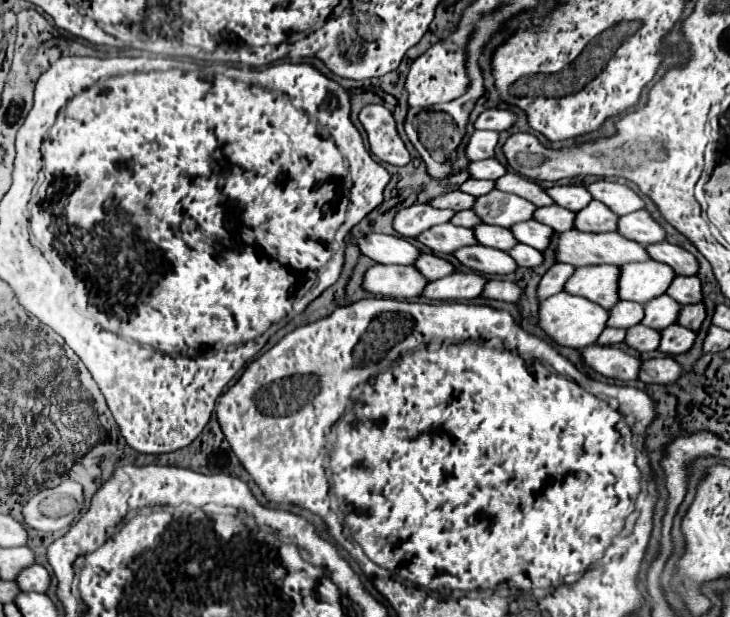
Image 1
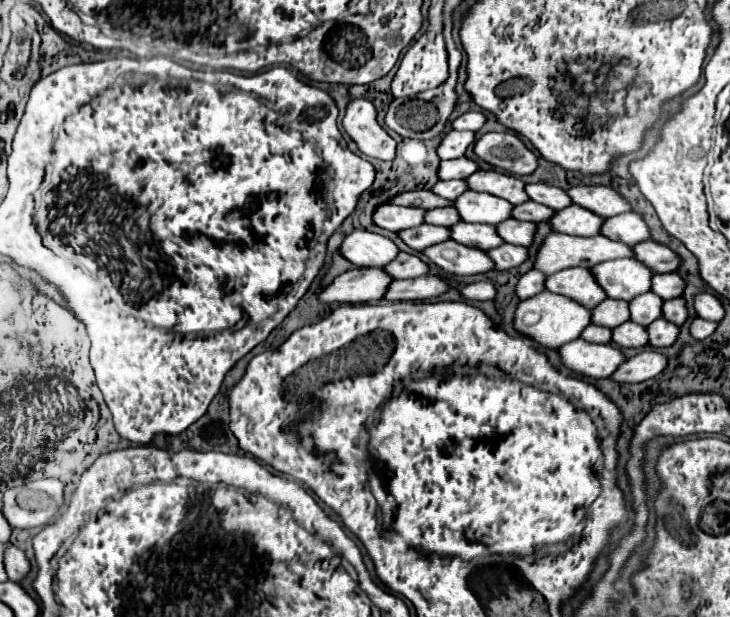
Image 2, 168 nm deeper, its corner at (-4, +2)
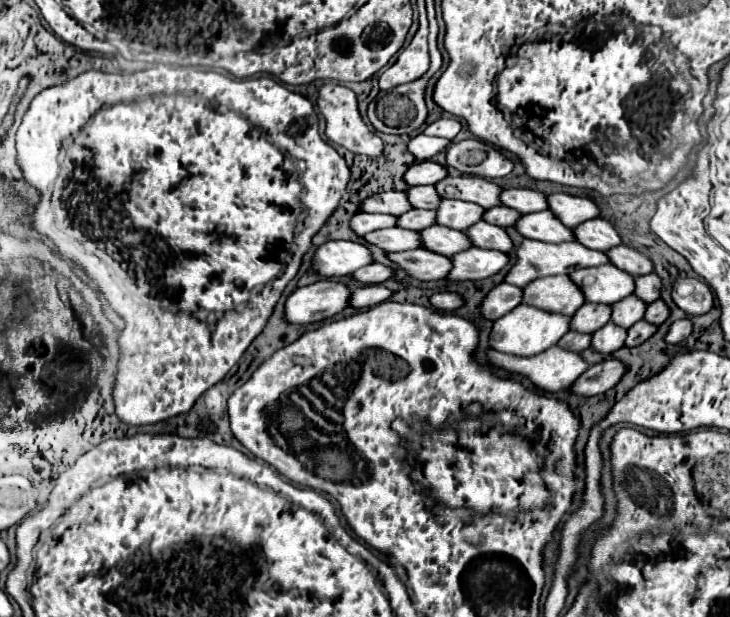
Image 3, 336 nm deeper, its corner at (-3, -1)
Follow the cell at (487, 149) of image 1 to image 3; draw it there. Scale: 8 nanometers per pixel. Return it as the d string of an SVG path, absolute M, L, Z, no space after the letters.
M419 134L409 142L409 150L421 160L429 160L429 158L437 156L439 152L443 152L445 148L449 148L449 146L451 146L451 140L425 136L425 134Z

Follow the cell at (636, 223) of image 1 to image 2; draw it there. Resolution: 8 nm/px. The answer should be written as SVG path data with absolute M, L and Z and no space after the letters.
M634 211L604 219L604 225L600 227L600 233L604 233L604 237L608 237L612 241L614 239L624 241L626 245L636 245L636 243L640 243L640 241L650 237L646 223Z

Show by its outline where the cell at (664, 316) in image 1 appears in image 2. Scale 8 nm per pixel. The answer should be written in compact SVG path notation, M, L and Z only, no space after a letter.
M644 293L640 297L634 297L630 303L628 303L628 309L630 309L630 319L638 325L644 325L648 327L654 319L662 317L662 299L656 297L654 293Z

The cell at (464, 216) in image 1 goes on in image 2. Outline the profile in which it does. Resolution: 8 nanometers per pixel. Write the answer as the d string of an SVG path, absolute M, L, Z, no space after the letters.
M448 205L448 207L436 207L426 211L426 223L451 227L460 221L460 215L456 213L456 207Z

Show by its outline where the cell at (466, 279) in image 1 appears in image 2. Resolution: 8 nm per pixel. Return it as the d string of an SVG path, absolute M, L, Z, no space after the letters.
M424 275L424 277L416 277L416 279L392 281L392 285L388 285L382 299L388 299L388 301L424 301L428 297L444 293L446 289L448 289L448 285L442 279L438 279L436 275Z

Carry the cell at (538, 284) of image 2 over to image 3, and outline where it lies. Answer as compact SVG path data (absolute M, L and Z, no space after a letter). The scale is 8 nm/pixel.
M501 282L487 294L487 298L481 304L481 312L485 318L497 320L505 316L505 312L511 312L515 306L519 306L521 298L523 298L523 288L513 286L509 282Z

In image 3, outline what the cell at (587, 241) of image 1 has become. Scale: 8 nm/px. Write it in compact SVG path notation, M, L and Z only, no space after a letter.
M523 240L523 244L517 248L517 262L505 276L509 284L525 288L531 280L543 278L543 276L555 276L555 274L571 274L575 268L589 268L589 266L601 266L607 264L609 256L601 250L591 250L583 246L581 242L563 242L563 244L549 244L539 240Z

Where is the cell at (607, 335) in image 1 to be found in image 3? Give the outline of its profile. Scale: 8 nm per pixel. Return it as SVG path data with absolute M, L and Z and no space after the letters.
M567 332L567 336L563 336L563 340L559 340L559 346L573 350L573 352L581 352L587 350L591 346L591 334L581 334L581 332Z

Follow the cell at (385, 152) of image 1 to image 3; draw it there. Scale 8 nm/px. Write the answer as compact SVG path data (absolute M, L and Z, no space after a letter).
M327 82L321 90L319 90L319 98L317 98L317 106L319 106L319 112L325 116L327 120L327 130L325 134L345 146L347 150L355 152L355 154L365 154L365 156L381 156L383 154L383 140L373 132L369 130L369 126L363 122L361 114L359 114L359 106L357 106L357 96L353 90L345 88L345 86L339 86L339 84L331 84Z

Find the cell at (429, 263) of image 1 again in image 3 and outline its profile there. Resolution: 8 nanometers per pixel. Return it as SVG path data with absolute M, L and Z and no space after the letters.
M369 264L367 268L359 268L359 272L355 272L353 276L365 284L383 284L387 282L389 278L393 278L395 270L391 266L385 266L385 264Z

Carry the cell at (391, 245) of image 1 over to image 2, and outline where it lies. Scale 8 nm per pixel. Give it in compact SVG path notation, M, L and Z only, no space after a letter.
M362 229L346 235L338 251L356 267L384 267L398 255L398 247L390 239Z

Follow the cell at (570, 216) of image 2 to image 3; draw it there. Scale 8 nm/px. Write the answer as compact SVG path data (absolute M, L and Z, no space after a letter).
M551 210L535 212L535 214L525 214L523 220L519 220L517 230L531 240L543 240L543 242L569 242L575 240L573 228L565 226Z

